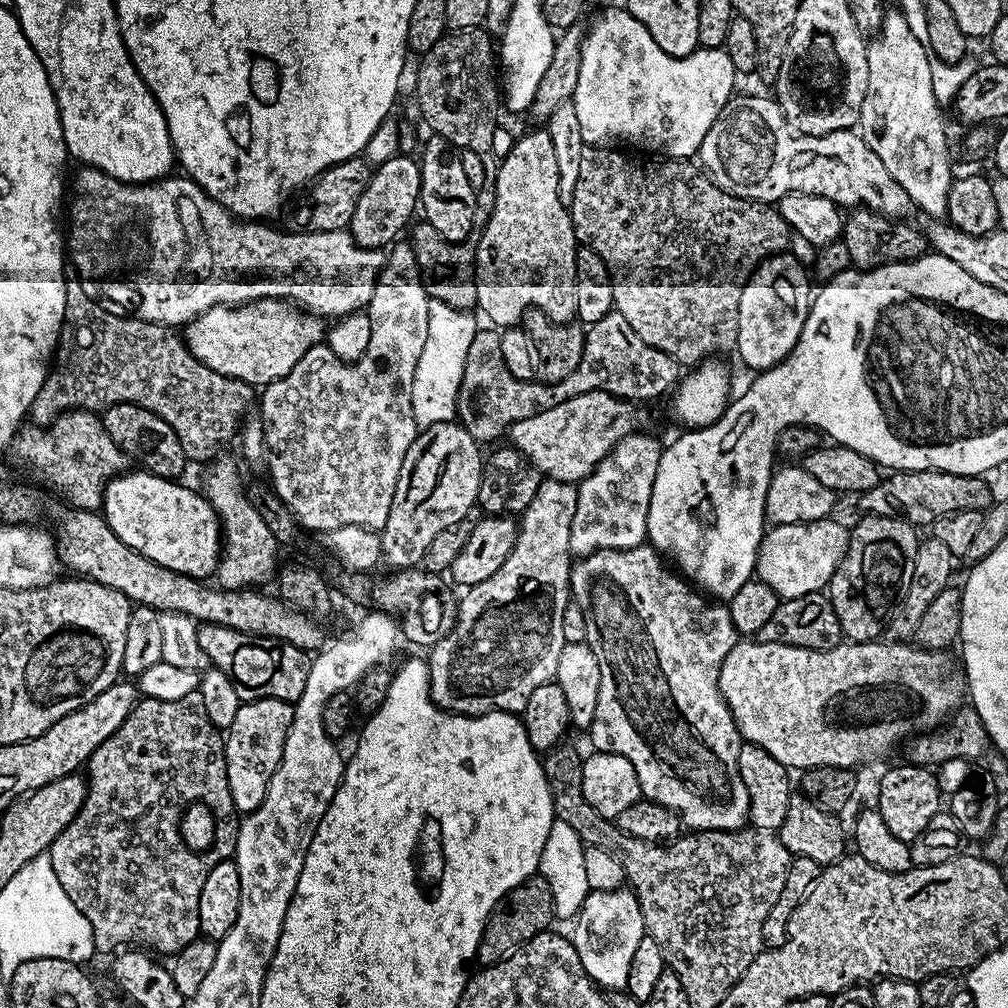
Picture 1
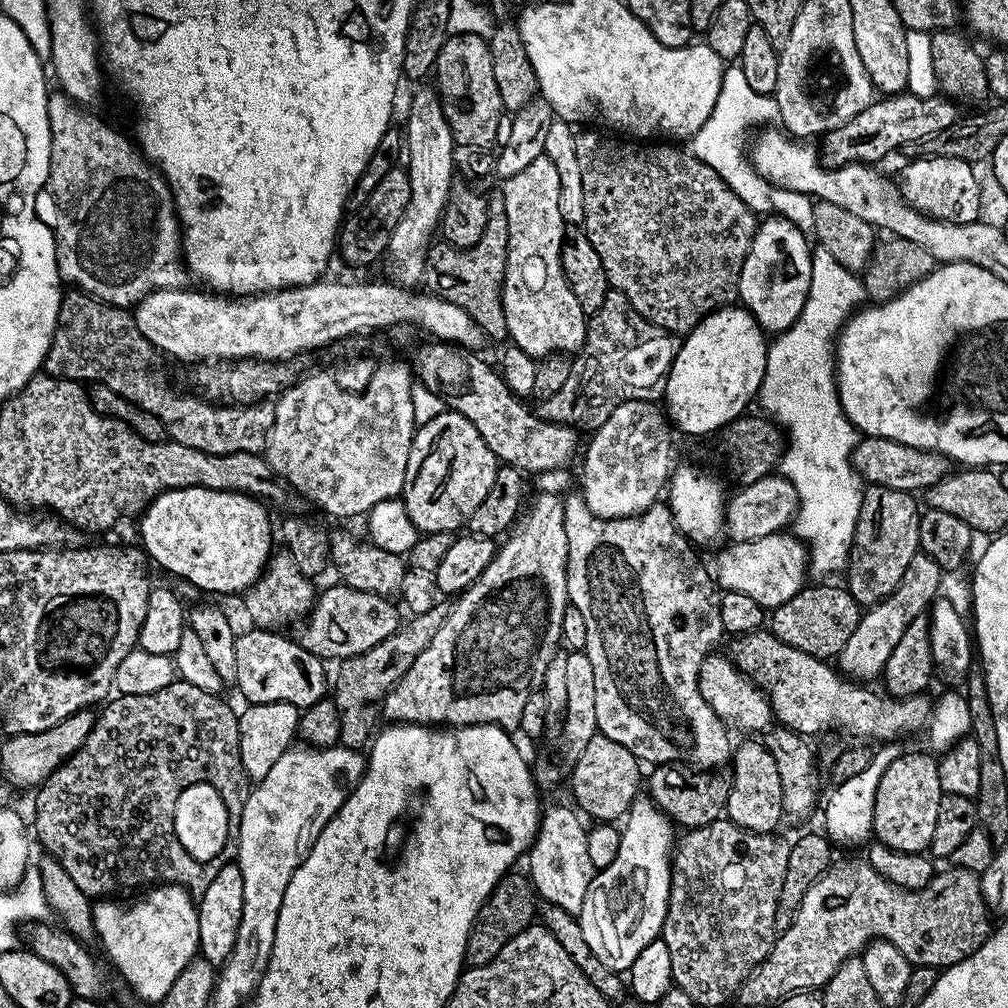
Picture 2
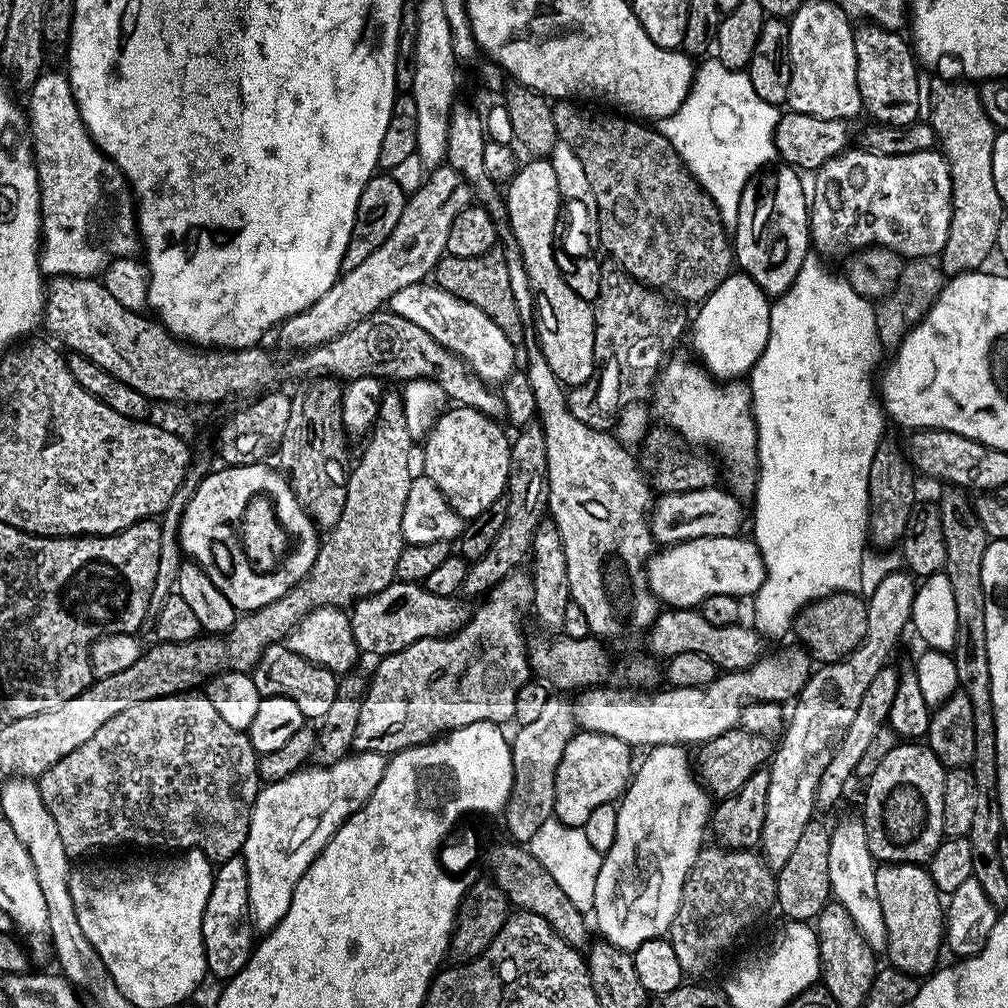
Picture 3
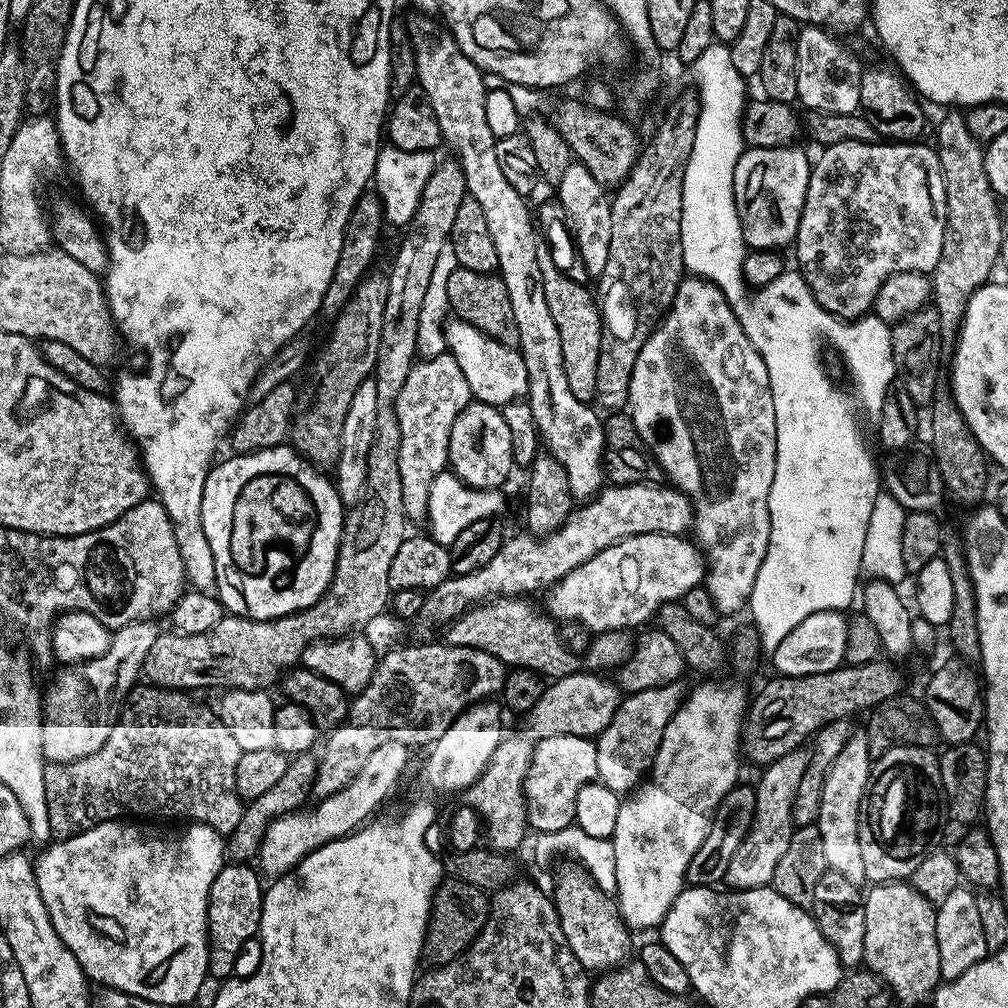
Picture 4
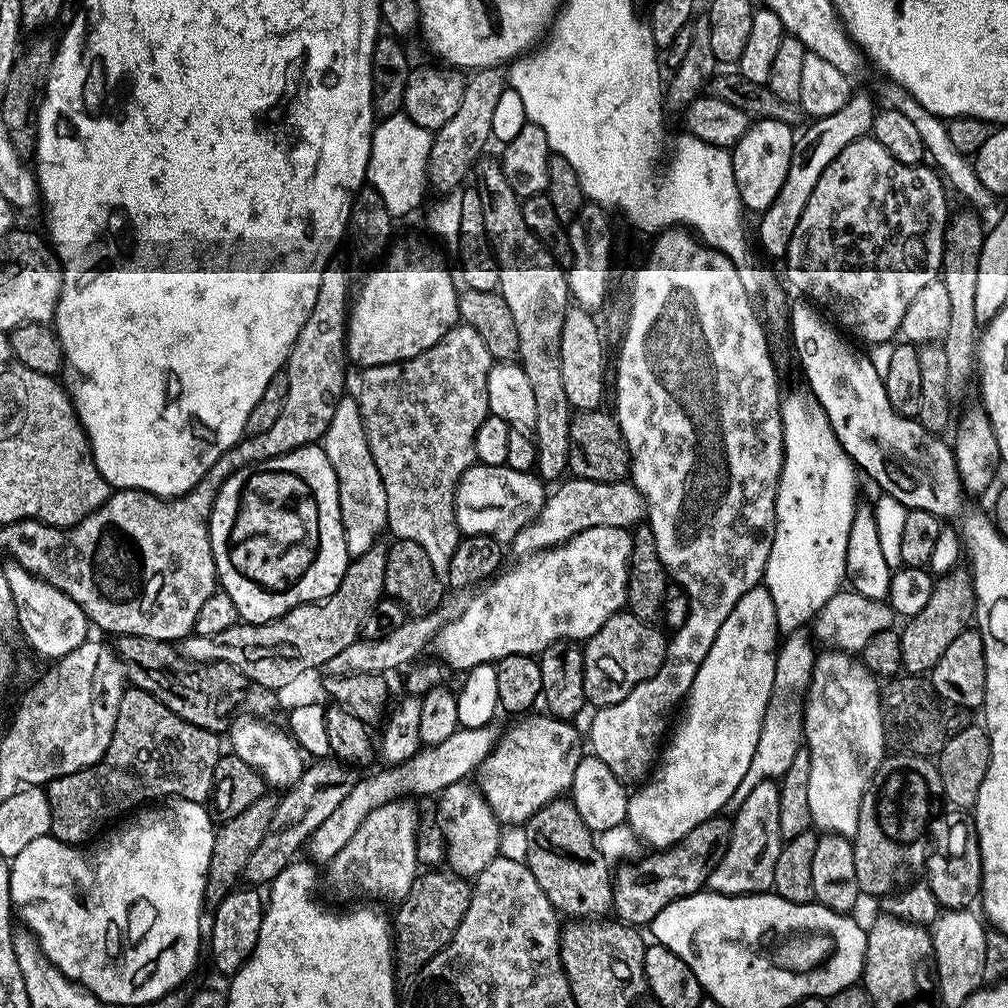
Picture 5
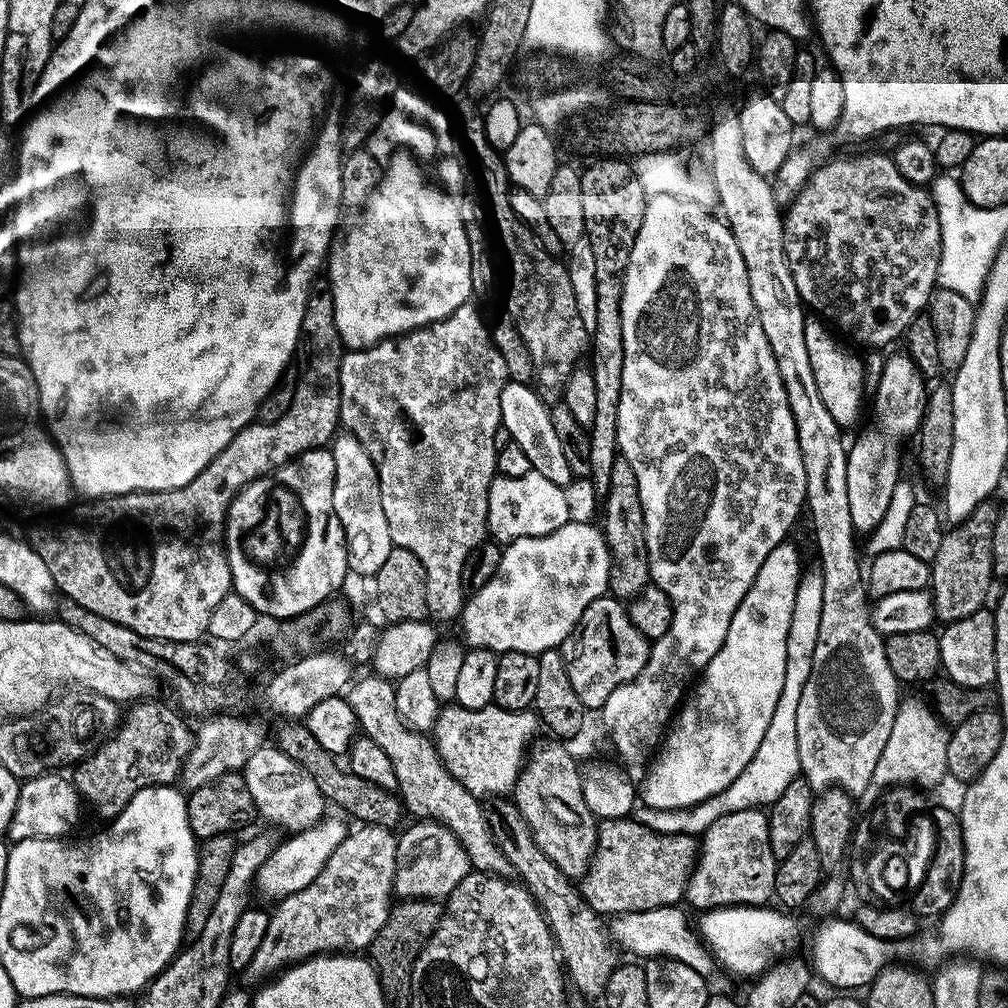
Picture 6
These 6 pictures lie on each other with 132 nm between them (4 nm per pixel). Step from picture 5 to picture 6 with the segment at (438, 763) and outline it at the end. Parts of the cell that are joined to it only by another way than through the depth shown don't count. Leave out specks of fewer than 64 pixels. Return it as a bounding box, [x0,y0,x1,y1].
[254,816,350,898]

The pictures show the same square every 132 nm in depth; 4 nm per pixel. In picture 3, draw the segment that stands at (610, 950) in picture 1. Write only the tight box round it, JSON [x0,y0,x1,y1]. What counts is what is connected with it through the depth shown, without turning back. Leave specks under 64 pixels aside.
[591,744,710,954]

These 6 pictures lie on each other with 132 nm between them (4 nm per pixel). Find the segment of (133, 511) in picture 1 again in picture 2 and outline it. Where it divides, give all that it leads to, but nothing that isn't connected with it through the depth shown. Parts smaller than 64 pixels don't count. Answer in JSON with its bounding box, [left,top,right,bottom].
[139,488,272,594]

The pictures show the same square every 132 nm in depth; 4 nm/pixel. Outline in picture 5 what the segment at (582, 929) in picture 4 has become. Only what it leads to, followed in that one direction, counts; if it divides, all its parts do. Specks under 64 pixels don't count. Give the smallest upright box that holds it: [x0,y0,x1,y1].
[526,799,613,922]

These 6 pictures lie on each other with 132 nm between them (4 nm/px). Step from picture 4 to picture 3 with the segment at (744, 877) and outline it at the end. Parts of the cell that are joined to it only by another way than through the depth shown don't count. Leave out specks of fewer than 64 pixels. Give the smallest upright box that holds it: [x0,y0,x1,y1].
[758,570,917,870]

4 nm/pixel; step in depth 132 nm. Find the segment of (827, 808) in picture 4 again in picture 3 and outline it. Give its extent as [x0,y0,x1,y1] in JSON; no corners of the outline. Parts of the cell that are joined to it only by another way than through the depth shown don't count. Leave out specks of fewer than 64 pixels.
[830,819,887,954]

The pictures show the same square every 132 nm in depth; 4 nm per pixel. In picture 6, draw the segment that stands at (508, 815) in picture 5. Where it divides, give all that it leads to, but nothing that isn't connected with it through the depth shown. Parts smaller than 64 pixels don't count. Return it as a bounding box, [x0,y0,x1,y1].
[430,702,541,798]

